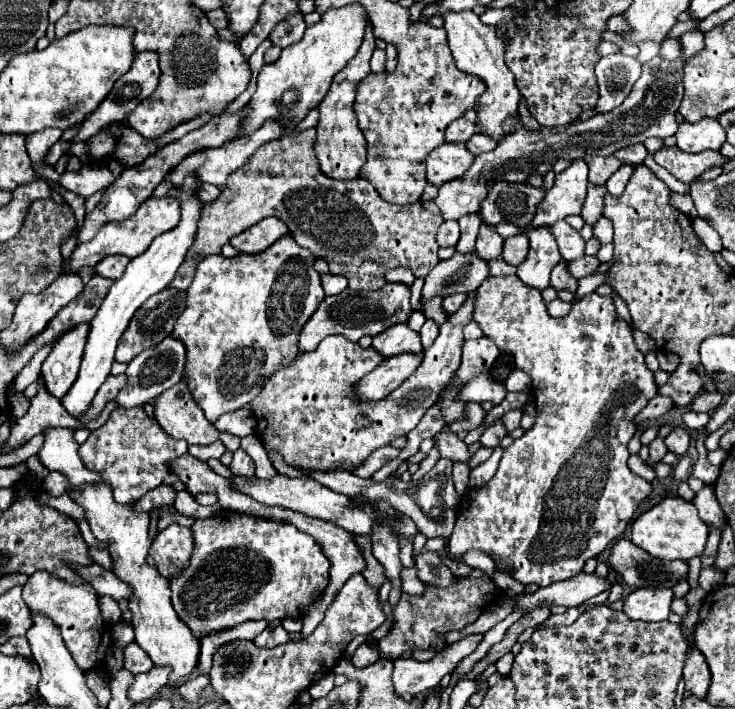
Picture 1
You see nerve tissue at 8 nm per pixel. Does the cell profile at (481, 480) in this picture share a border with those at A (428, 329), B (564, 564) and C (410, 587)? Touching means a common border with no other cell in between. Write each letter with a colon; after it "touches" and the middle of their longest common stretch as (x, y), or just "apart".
A: apart
B: touches (493, 474)
C: apart

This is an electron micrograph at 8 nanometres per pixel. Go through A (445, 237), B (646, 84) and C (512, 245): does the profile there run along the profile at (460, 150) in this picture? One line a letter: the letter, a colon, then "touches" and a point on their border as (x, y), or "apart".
A: apart
B: touches (460, 175)
C: apart

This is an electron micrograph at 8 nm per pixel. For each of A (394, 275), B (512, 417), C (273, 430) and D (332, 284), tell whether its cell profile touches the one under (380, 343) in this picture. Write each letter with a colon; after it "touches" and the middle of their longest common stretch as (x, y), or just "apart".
A: apart
B: apart
C: touches (378, 351)
D: apart

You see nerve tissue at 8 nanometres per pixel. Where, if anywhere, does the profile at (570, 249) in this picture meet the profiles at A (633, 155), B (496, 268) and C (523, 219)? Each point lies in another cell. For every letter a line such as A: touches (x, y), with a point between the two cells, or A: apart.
A: apart
B: apart
C: apart

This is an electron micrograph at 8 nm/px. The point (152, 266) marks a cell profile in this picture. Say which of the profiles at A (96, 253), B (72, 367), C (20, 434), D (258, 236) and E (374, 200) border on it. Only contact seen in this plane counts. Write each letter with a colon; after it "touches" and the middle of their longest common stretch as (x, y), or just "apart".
A: touches (163, 232)
B: touches (80, 363)
C: touches (67, 410)
D: apart
E: touches (190, 247)

